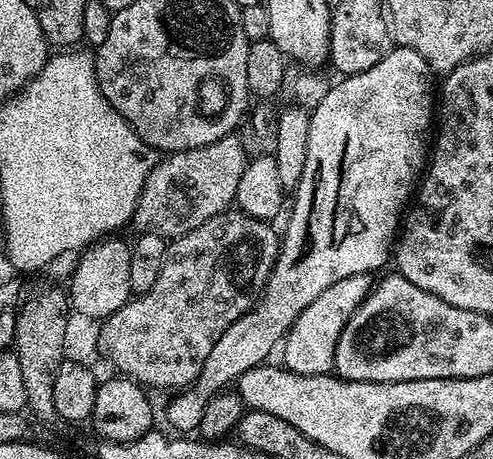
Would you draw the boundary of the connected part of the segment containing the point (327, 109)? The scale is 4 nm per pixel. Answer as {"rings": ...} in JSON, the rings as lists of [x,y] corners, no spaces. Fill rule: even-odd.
{"rings":[[[396,46],[385,58],[378,60],[378,64],[374,64],[374,68],[366,68],[366,72],[341,77],[337,86],[336,83],[329,85],[326,96],[322,99],[322,104],[318,104],[318,108],[311,111],[310,144],[306,144],[306,169],[302,171],[302,180],[298,180],[296,189],[291,195],[290,209],[287,211],[287,214],[289,213],[288,223],[285,224],[284,230],[282,226],[280,255],[276,258],[274,268],[268,277],[268,283],[264,285],[264,290],[256,305],[251,310],[247,310],[238,320],[234,320],[234,324],[230,324],[230,328],[226,328],[226,332],[222,332],[222,336],[218,336],[218,340],[214,340],[214,348],[210,348],[210,356],[206,357],[202,364],[200,377],[192,385],[183,387],[178,393],[169,397],[172,399],[169,400],[168,407],[164,410],[164,418],[176,429],[173,431],[177,435],[188,436],[199,431],[202,424],[202,412],[206,412],[206,404],[210,404],[212,397],[227,391],[240,379],[242,372],[248,372],[250,368],[255,366],[265,365],[271,359],[268,357],[275,350],[277,353],[278,347],[284,341],[285,334],[294,324],[294,320],[298,320],[302,308],[306,308],[306,304],[311,304],[319,294],[326,292],[326,288],[330,288],[330,284],[338,284],[338,280],[346,280],[346,276],[372,274],[377,272],[376,270],[382,269],[387,262],[389,265],[390,255],[393,253],[394,243],[397,241],[398,231],[402,226],[401,215],[405,213],[406,207],[413,197],[414,187],[423,175],[426,163],[430,158],[430,139],[434,134],[434,86],[432,90],[432,78],[434,79],[434,72],[428,67],[426,60],[422,60],[422,56],[418,56],[418,52],[414,52],[405,46]]]}

